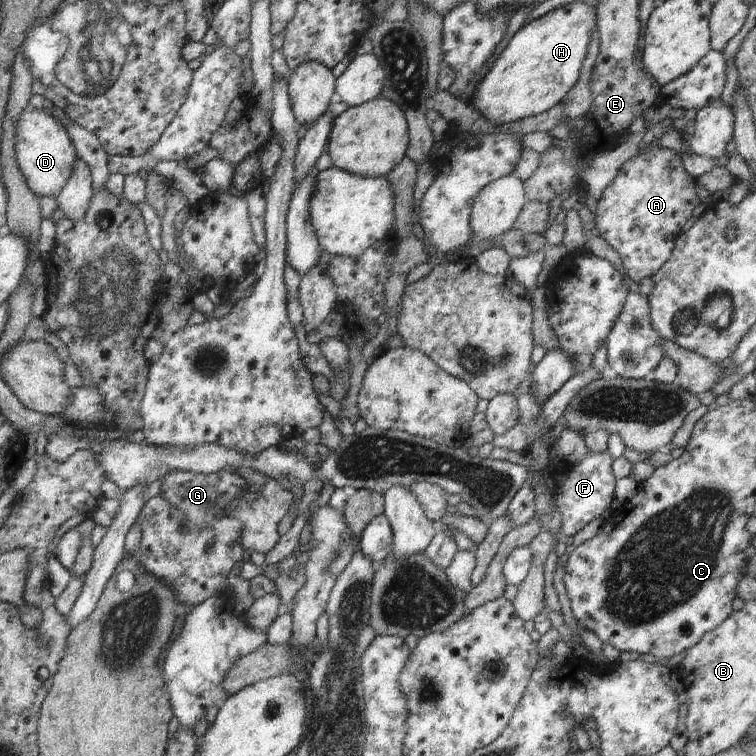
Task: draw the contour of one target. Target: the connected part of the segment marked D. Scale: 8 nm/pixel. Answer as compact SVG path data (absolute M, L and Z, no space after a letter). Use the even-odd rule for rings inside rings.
M42 109L22 111L16 131L17 161L28 188L38 198L57 197L72 176L77 154L68 131L50 114Z

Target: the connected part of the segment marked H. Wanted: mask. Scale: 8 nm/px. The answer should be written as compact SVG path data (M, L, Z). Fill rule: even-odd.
M576 1L563 7L558 7L544 16L538 17L519 29L508 42L505 50L494 62L492 68L478 83L475 96L468 102L473 109L494 125L504 125L516 120L524 120L528 116L536 116L540 112L550 110L560 103L569 90L577 83L580 68L590 42L590 35L597 26L595 7Z

